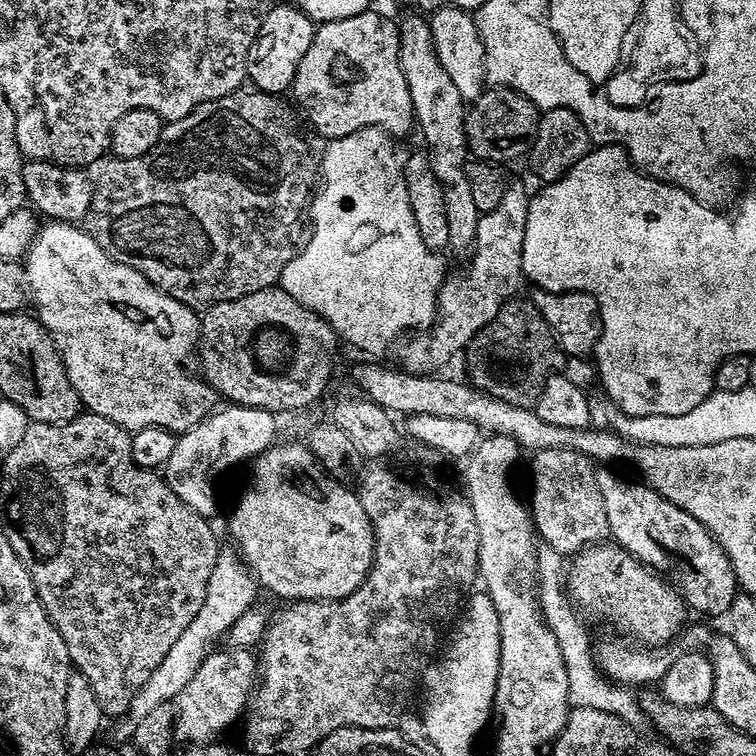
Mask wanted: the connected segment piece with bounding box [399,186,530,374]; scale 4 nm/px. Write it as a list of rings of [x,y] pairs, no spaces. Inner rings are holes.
[[[508,186],[500,205],[481,215],[476,242],[470,249],[472,261],[468,269],[461,276],[449,275],[436,294],[436,311],[430,324],[432,336],[412,334],[409,340],[399,341],[399,363],[407,371],[428,374],[439,369],[436,367],[446,363],[451,356],[459,352],[461,355],[472,339],[492,321],[494,314],[498,314],[498,310],[517,295],[516,287],[522,284],[524,271],[524,239],[529,211],[529,193]]]

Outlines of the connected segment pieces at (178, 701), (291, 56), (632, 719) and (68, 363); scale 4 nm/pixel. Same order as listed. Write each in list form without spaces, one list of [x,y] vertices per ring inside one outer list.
[[[223,647],[222,652],[209,651],[208,657],[200,663],[194,678],[186,682],[186,686],[176,696],[174,708],[178,715],[175,717],[175,735],[181,736],[184,742],[208,742],[219,732],[224,732],[236,719],[239,721],[245,715],[250,703],[250,697],[258,684],[258,660],[247,648]]]
[[[291,3],[279,4],[269,8],[264,15],[262,26],[250,46],[246,73],[250,84],[252,80],[253,89],[273,94],[284,94],[291,89],[298,62],[302,62],[306,50],[310,50],[310,42],[316,37],[313,20],[301,8]]]
[[[542,540],[537,543],[534,573],[537,600],[541,612],[558,640],[559,649],[562,651],[563,662],[567,670],[569,703],[575,708],[600,709],[603,712],[614,713],[620,720],[624,720],[633,728],[643,729],[646,724],[646,717],[640,709],[639,701],[632,701],[630,706],[629,696],[613,692],[616,691],[613,685],[599,669],[594,648],[591,648],[588,634],[580,622],[581,617],[567,593],[568,565],[565,555],[554,550],[551,541],[545,540],[543,542]]]
[[[41,227],[33,235],[32,243],[22,257],[26,271],[24,287],[30,304],[36,307],[36,319],[56,343],[81,405],[87,411],[102,414],[102,418],[110,418],[110,422],[129,430],[190,430],[197,420],[203,420],[214,408],[211,398],[204,396],[204,390],[209,389],[208,381],[198,376],[196,380],[195,374],[188,369],[188,348],[197,347],[201,317],[190,314],[189,309],[164,292],[157,292],[138,270],[118,266],[116,261],[109,260],[107,254],[92,243],[83,227],[48,227],[52,228]]]

